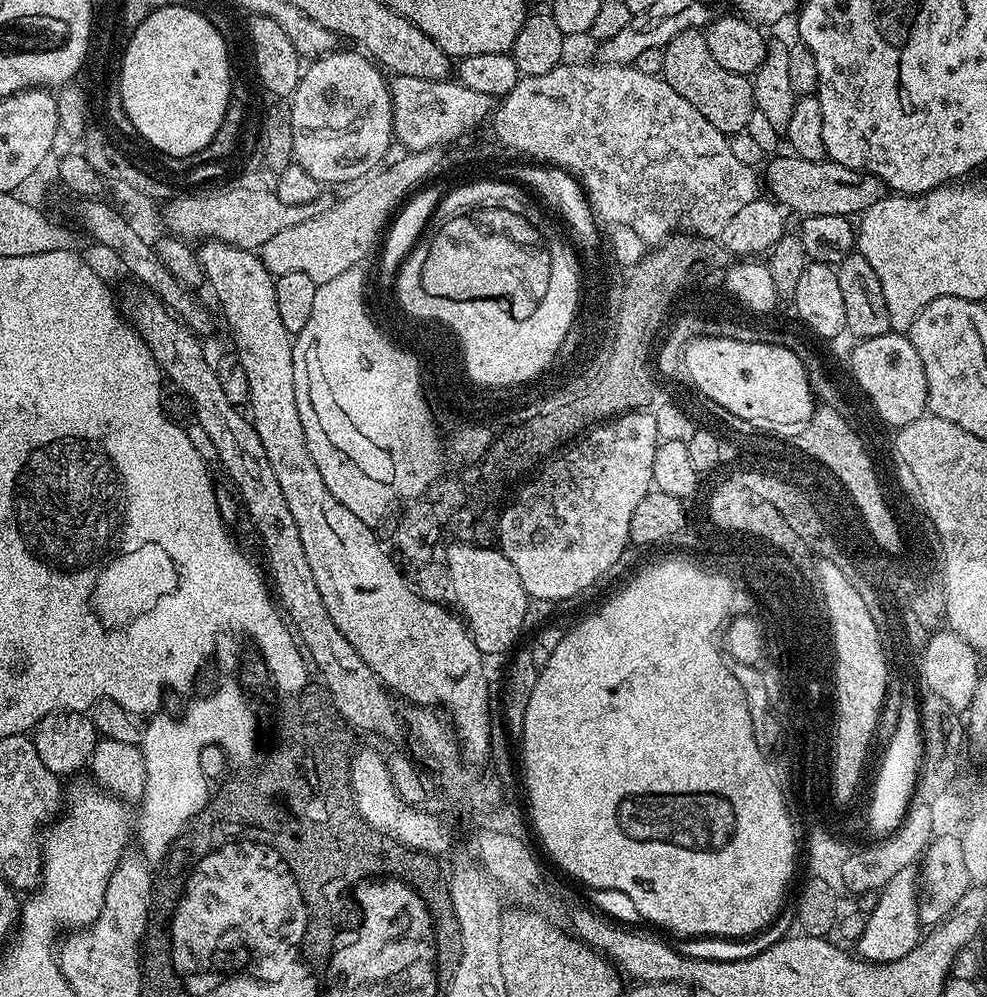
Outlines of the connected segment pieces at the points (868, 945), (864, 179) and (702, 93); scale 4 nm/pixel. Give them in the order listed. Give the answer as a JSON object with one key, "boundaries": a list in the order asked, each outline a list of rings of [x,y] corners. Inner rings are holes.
{"boundaries":[[[[910,867],[898,870],[898,874],[894,874],[894,878],[890,878],[890,882],[886,882],[886,886],[879,893],[878,904],[866,916],[865,929],[854,944],[860,959],[869,960],[871,964],[894,962],[910,954],[910,950],[914,950],[914,946],[922,938],[922,925],[918,914],[920,889],[917,869]]],[[[773,155],[763,165],[762,184],[771,199],[783,205],[789,213],[797,212],[797,217],[838,214],[856,218],[867,208],[874,206],[874,202],[883,200],[886,195],[884,183],[869,172],[859,172],[853,168],[835,164],[827,158],[810,162],[801,156],[780,155]]],[[[686,30],[675,36],[663,49],[662,79],[674,86],[674,90],[678,90],[678,94],[682,94],[682,98],[686,98],[686,102],[698,110],[698,114],[703,114],[710,126],[725,134],[747,129],[750,114],[754,111],[752,81],[747,76],[730,74],[730,70],[722,70],[722,66],[714,62],[714,57],[706,47],[703,31]]]]}

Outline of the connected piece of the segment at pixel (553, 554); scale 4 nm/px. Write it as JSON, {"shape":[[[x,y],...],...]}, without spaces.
{"shape":[[[637,410],[635,412],[626,412],[623,416],[613,416],[612,419],[595,425],[587,435],[577,439],[571,447],[561,451],[555,458],[549,459],[547,463],[539,469],[541,472],[538,473],[537,471],[535,475],[531,477],[527,491],[524,491],[523,495],[520,495],[519,500],[516,500],[516,504],[512,505],[512,508],[508,510],[508,514],[505,516],[504,546],[500,549],[500,553],[502,553],[503,556],[510,558],[514,570],[518,570],[518,579],[522,581],[522,586],[526,590],[528,597],[533,601],[572,600],[579,592],[586,591],[599,576],[606,575],[607,572],[619,562],[620,555],[622,555],[627,548],[630,548],[632,538],[630,534],[630,518],[634,518],[634,510],[637,508],[638,502],[642,502],[642,498],[646,498],[646,494],[653,491],[652,475],[654,474],[654,454],[656,453],[656,446],[660,441],[658,426],[655,424],[655,419],[652,417],[651,411]]]}

